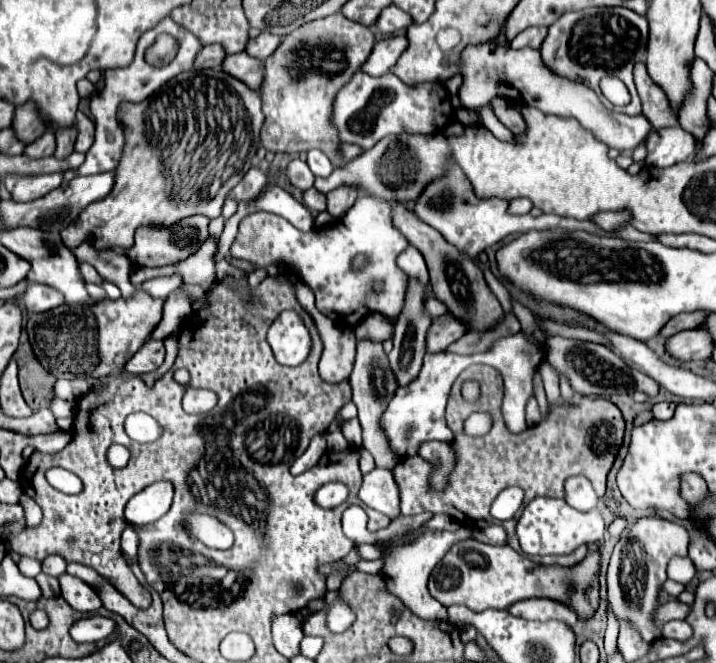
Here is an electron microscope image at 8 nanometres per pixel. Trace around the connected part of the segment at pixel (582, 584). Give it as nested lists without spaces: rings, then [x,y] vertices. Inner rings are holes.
[[[466,540],[458,542],[434,568],[428,590],[432,598],[436,598],[444,606],[464,604],[474,612],[482,612],[488,608],[506,610],[514,602],[528,598],[550,598],[568,604],[580,620],[590,620],[600,604],[600,558],[600,550],[590,550],[578,566],[542,566],[526,556],[520,556],[510,546],[490,546],[478,540]]]

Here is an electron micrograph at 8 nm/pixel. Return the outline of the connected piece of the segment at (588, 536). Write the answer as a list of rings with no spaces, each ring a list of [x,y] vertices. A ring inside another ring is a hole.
[[[534,498],[520,516],[516,534],[522,551],[529,556],[568,554],[584,542],[600,542],[606,532],[606,522],[598,510],[578,512],[570,508],[564,500],[554,498]]]

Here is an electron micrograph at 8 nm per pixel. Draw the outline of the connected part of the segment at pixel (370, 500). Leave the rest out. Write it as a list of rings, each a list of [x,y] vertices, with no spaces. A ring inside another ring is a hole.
[[[374,470],[366,474],[358,498],[372,510],[386,514],[390,520],[400,516],[400,490],[392,470]]]

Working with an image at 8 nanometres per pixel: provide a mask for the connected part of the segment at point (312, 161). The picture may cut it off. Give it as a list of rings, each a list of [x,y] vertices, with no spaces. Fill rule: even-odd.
[[[318,148],[308,152],[308,166],[310,166],[314,176],[328,176],[334,170],[334,166],[328,160],[328,156]]]

